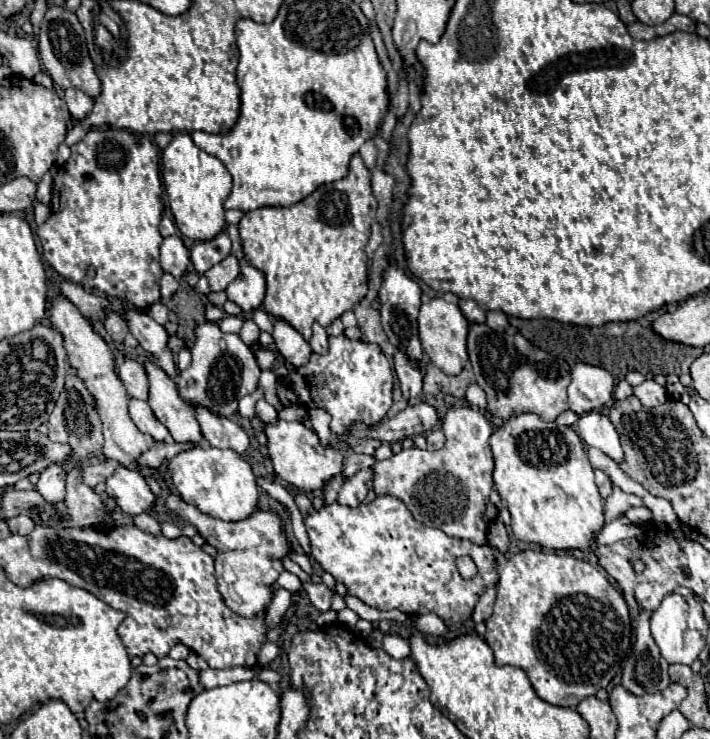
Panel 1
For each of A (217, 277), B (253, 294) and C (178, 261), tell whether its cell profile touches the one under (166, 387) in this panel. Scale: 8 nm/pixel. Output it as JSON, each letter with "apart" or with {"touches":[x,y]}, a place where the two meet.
{"A":"apart","B":"apart","C":"apart"}

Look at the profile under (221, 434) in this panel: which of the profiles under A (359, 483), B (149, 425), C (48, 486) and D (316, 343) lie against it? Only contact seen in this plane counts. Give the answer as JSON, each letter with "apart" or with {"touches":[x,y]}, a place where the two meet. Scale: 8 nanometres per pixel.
{"A":"apart","B":"apart","C":"apart","D":"apart"}

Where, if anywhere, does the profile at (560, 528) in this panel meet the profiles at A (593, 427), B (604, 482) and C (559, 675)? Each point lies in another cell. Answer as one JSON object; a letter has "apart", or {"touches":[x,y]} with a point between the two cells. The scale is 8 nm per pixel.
{"A":{"touches":[579,436]},"B":{"touches":[597,486]},"C":{"touches":[548,549]}}

